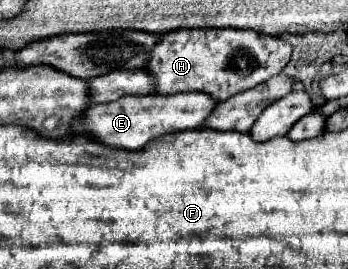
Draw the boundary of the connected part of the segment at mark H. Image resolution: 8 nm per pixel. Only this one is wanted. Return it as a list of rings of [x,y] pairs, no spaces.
[[[179,28],[159,36],[145,70],[155,78],[155,94],[203,92],[215,102],[225,102],[279,74],[289,58],[291,44],[275,36],[235,28]]]

